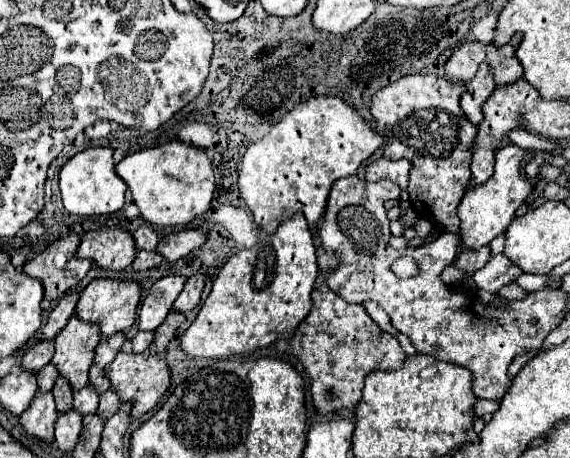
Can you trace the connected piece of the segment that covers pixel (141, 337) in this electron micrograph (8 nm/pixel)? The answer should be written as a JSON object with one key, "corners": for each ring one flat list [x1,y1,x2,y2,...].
{"corners":[[139,331,139,333,131,339,131,349,133,349,133,353,145,353,145,351,149,349,153,337,155,337,155,331]]}

